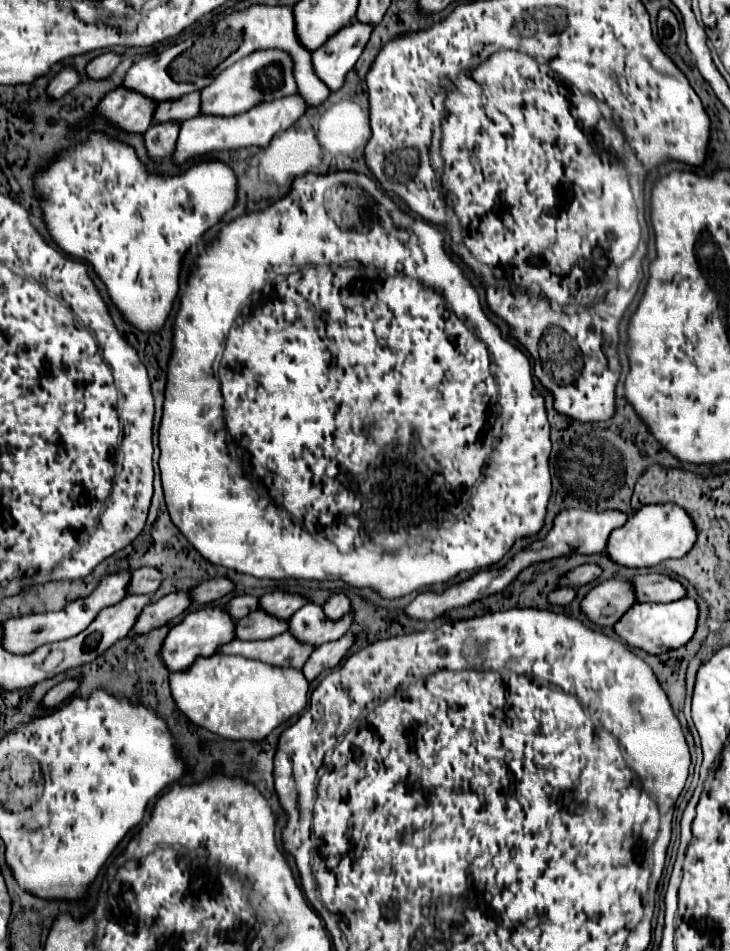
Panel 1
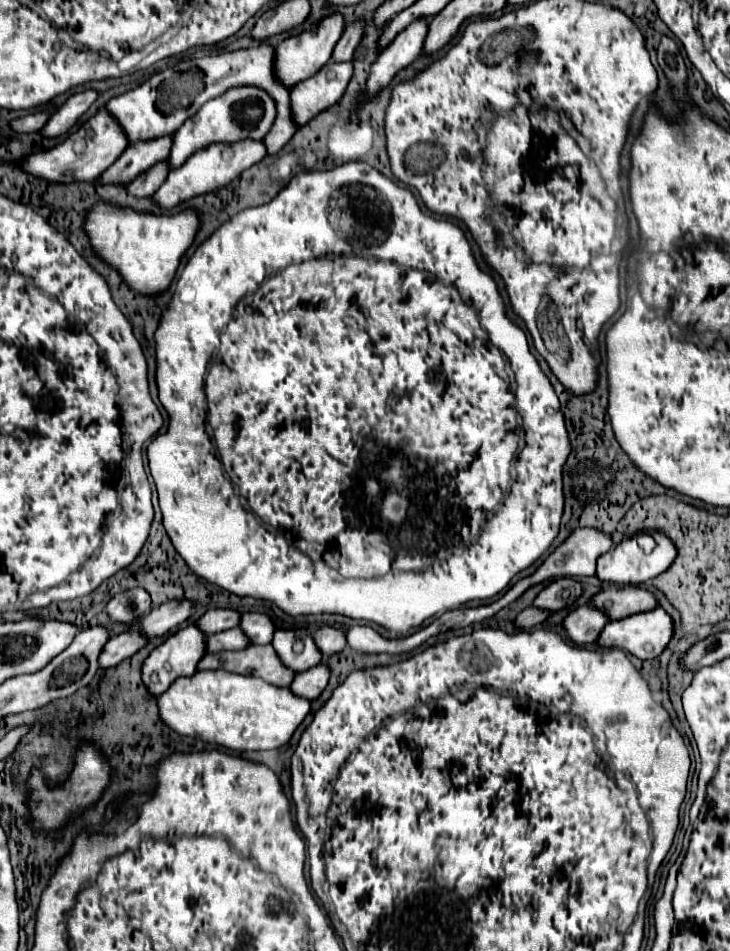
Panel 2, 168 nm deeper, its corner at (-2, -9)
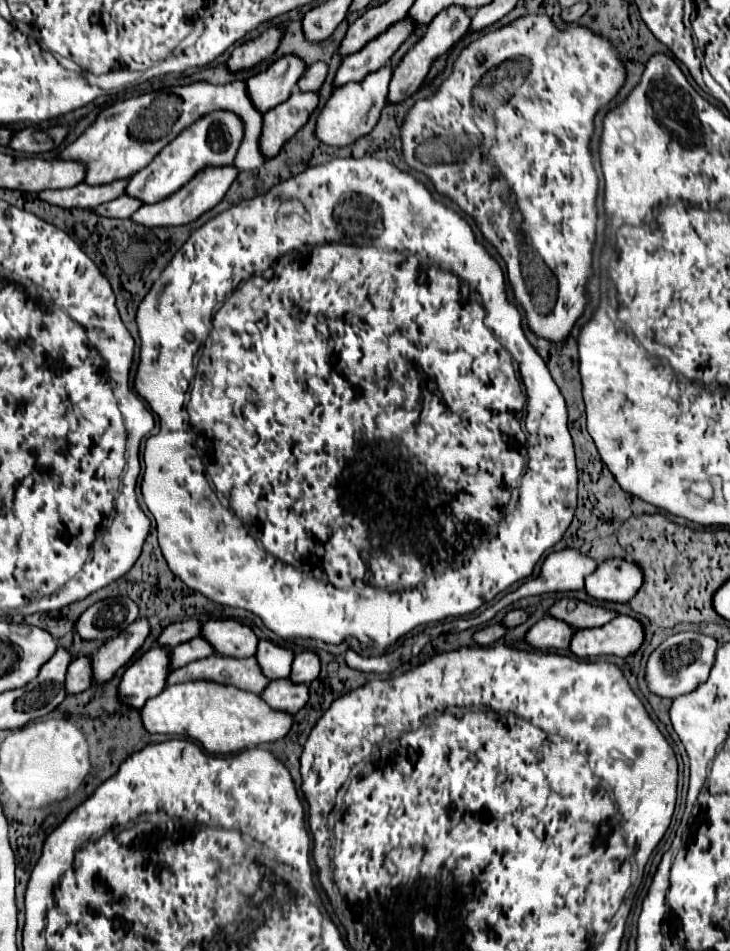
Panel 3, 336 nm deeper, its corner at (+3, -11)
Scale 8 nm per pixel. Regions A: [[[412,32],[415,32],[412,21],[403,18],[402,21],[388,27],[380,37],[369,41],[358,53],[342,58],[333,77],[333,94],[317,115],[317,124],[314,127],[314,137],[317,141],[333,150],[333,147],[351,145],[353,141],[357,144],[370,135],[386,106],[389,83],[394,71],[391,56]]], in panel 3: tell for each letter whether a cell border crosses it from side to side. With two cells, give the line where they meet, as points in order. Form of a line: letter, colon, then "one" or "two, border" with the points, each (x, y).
A: two, border (391, 63), (385, 64), (371, 72), (361, 81), (349, 81), (334, 90)

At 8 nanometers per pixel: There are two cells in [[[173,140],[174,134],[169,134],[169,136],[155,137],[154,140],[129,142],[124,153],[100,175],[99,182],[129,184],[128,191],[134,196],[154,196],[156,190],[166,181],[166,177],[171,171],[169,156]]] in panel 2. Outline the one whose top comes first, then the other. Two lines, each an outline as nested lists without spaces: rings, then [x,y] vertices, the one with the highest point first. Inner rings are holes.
[[[169,134],[169,136],[155,137],[154,140],[129,142],[124,153],[100,175],[99,182],[130,184],[139,173],[170,156],[173,140],[174,134]]]
[[[169,157],[157,161],[129,184],[128,191],[134,196],[154,196],[156,190],[166,181],[168,173],[171,171]]]

